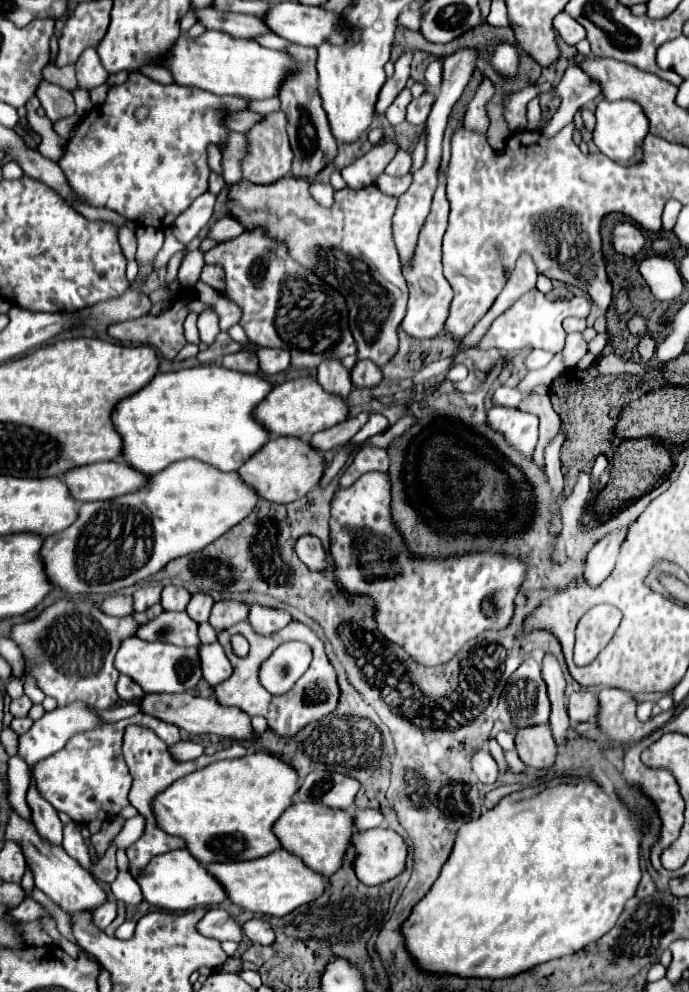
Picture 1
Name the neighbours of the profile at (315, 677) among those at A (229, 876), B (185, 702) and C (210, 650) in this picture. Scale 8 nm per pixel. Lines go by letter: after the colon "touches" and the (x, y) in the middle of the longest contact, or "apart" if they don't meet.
A: apart
B: touches (232, 706)
C: touches (228, 661)

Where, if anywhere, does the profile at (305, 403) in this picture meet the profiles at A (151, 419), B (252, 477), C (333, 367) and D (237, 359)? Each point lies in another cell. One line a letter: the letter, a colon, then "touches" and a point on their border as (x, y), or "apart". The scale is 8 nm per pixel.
A: touches (255, 419)
B: touches (290, 437)
C: touches (327, 391)
D: apart

